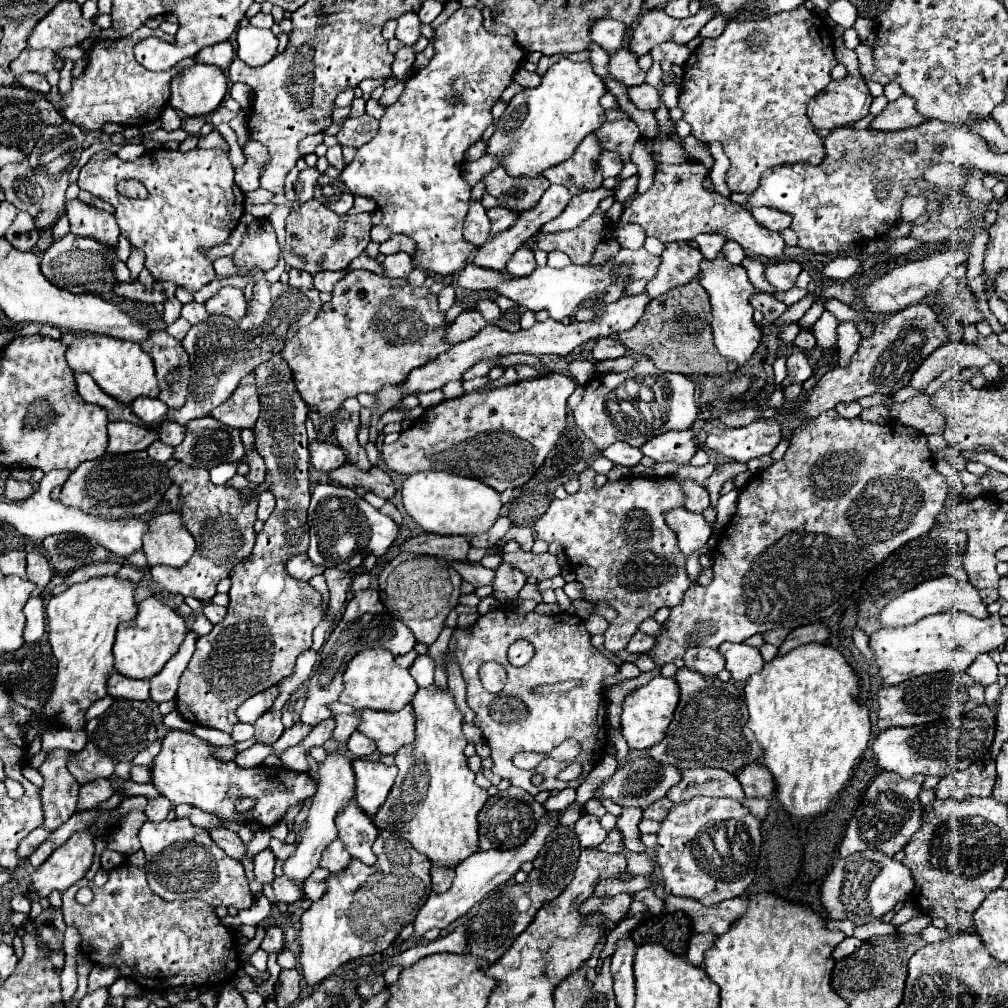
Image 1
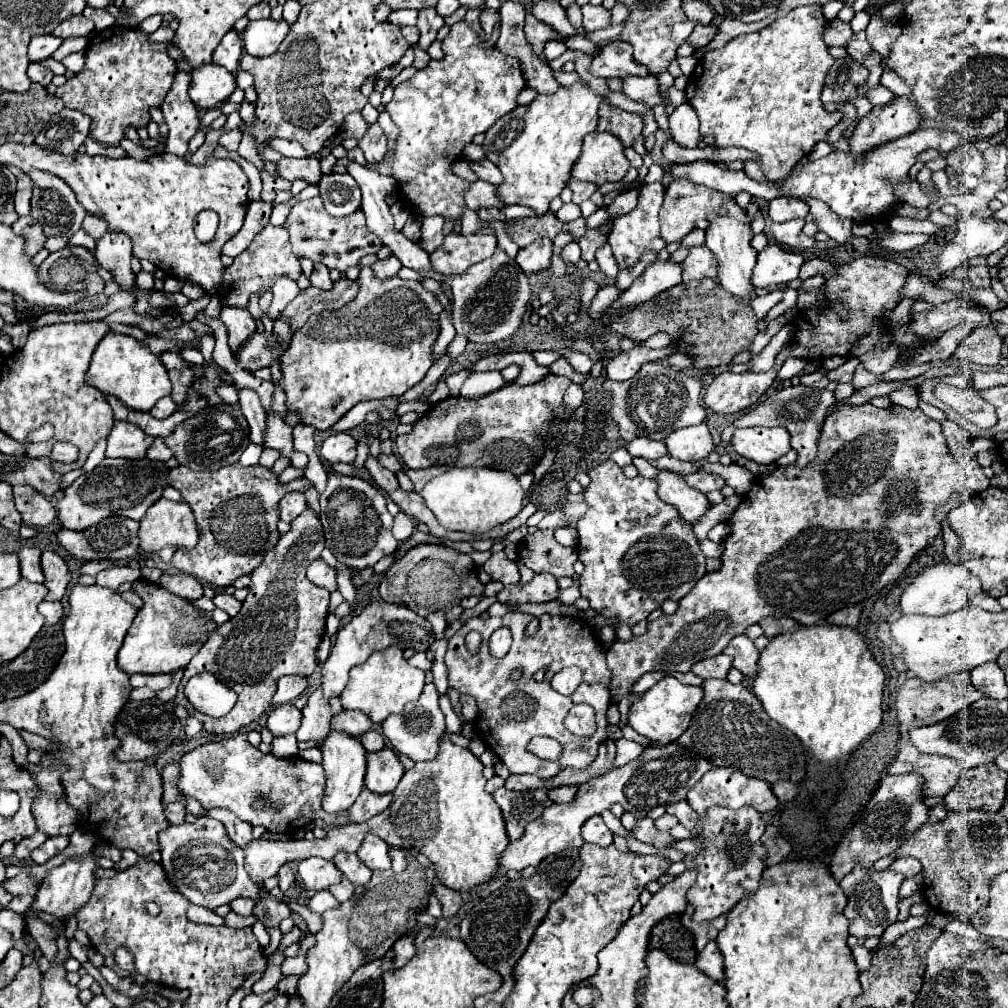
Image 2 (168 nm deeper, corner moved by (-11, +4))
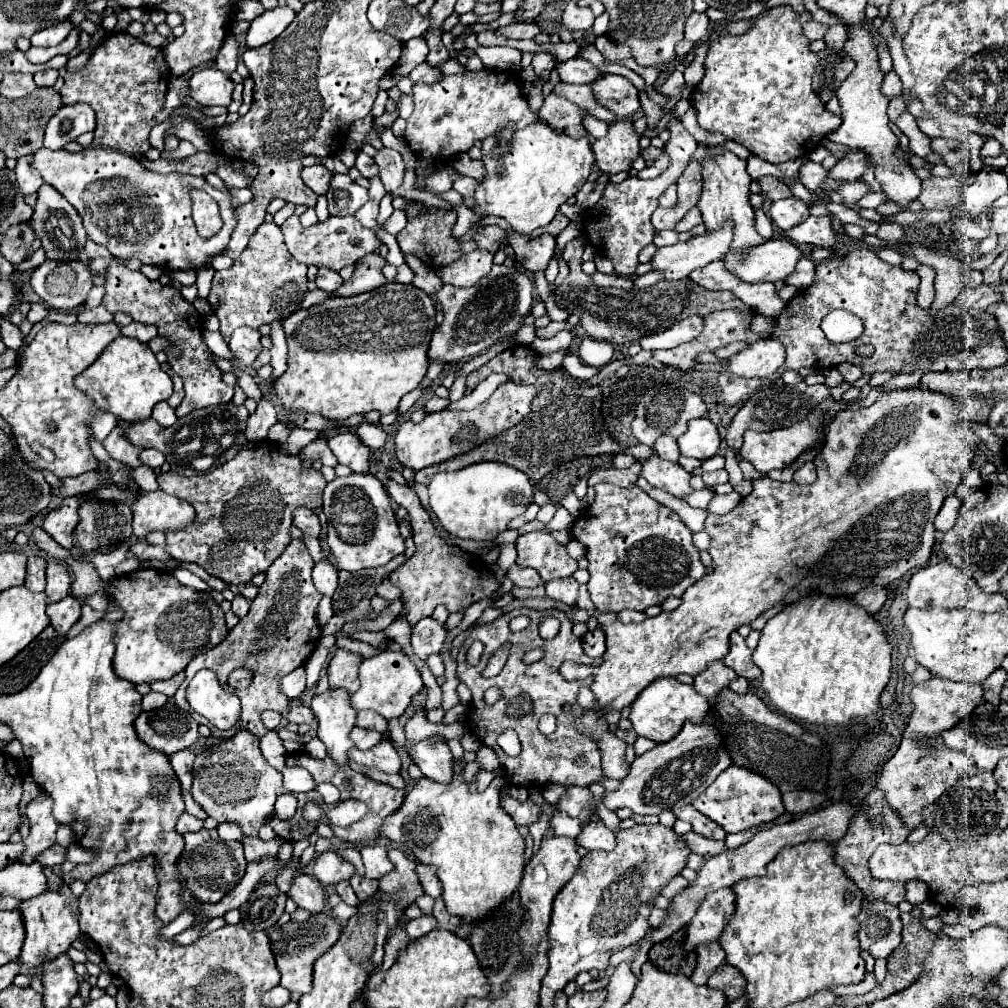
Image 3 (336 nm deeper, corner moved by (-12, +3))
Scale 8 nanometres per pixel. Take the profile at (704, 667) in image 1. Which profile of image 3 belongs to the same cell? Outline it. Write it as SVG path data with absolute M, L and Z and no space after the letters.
M712 661L708 669L704 669L700 675L694 677L694 687L700 695L716 697L736 677L738 675L734 673L734 669L726 667L722 661Z

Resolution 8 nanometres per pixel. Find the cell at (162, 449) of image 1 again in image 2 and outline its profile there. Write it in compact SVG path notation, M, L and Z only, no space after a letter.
M155 438L153 440L153 444L151 444L151 448L147 450L147 458L149 460L159 460L159 462L165 462L165 460L169 460L173 454L171 454L171 450L163 444L163 440L161 438Z

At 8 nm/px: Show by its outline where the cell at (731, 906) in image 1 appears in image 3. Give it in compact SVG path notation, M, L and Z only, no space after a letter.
M712 941L708 945L700 945L698 947L698 963L696 963L696 969L692 973L692 981L696 985L706 985L708 977L716 971L718 965L722 965L726 959L724 955L724 949L720 947L720 943Z

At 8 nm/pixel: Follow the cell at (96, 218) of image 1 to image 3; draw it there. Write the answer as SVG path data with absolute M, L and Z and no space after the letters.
M112 257L112 265L108 265L104 287L106 287L106 295L104 295L102 303L110 313L124 311L138 323L156 325L158 335L168 337L182 349L182 353L184 353L182 357L168 357L168 365L182 377L184 391L186 391L182 403L176 407L178 417L184 417L202 407L232 401L234 387L228 387L222 383L222 379L220 379L222 371L214 365L214 361L210 359L210 351L202 341L202 317L192 307L192 303L188 303L180 295L178 289L174 289L170 285L160 285L158 281L154 283L154 281L146 279L140 271L126 269L124 259L118 259L118 257Z

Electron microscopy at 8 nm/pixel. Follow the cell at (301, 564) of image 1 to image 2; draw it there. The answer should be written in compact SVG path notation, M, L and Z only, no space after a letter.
M317 558L309 568L307 568L307 578L317 584L319 588L327 588L329 592L337 590L337 580L335 580L335 568L325 564L321 558Z

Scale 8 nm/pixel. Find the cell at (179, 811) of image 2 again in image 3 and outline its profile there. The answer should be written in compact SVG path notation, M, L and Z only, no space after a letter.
M182 813L178 817L178 823L176 823L176 831L182 835L182 833L188 833L188 831L200 831L202 829L202 821L188 815L188 813Z

